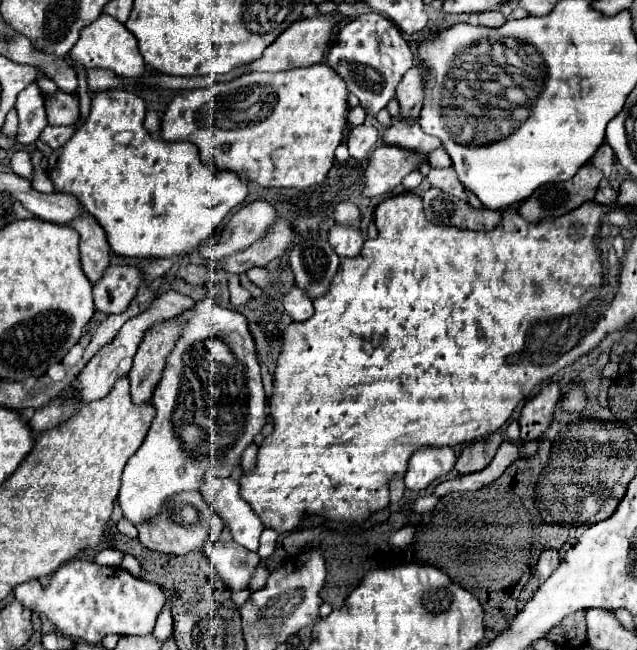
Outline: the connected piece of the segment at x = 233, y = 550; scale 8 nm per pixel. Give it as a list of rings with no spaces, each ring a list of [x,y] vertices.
[[[212,540],[212,542],[214,544],[208,544],[206,554],[216,566],[218,576],[226,582],[232,594],[246,590],[260,562],[260,556],[256,552],[248,552],[236,542],[228,542],[228,544],[222,544],[220,540]]]

